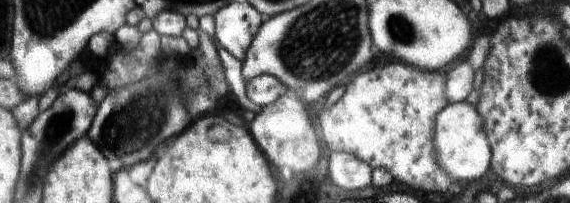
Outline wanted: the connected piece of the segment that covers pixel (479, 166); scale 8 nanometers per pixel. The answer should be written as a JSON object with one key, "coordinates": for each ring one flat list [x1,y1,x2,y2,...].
{"coordinates":[[467,101,448,104,437,114,435,147,437,147,437,163,455,181,475,181,475,179,483,177,483,173,487,173,487,169,489,169,492,146,485,132,484,120,481,119,477,107]]}

